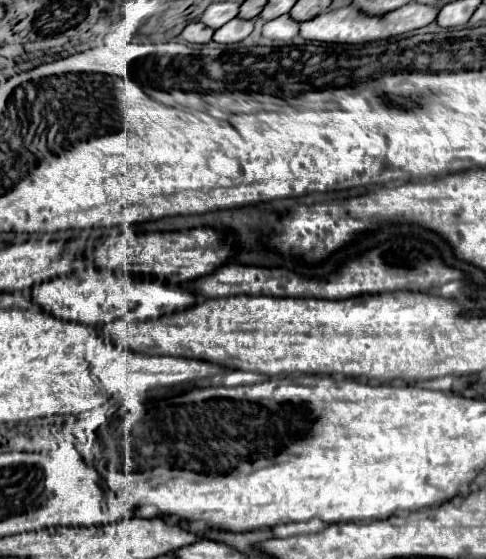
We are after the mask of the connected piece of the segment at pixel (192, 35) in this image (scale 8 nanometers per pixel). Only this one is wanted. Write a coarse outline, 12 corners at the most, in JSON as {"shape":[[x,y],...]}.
{"shape":[[199,21],[189,23],[181,37],[187,43],[209,43],[213,31]]}

